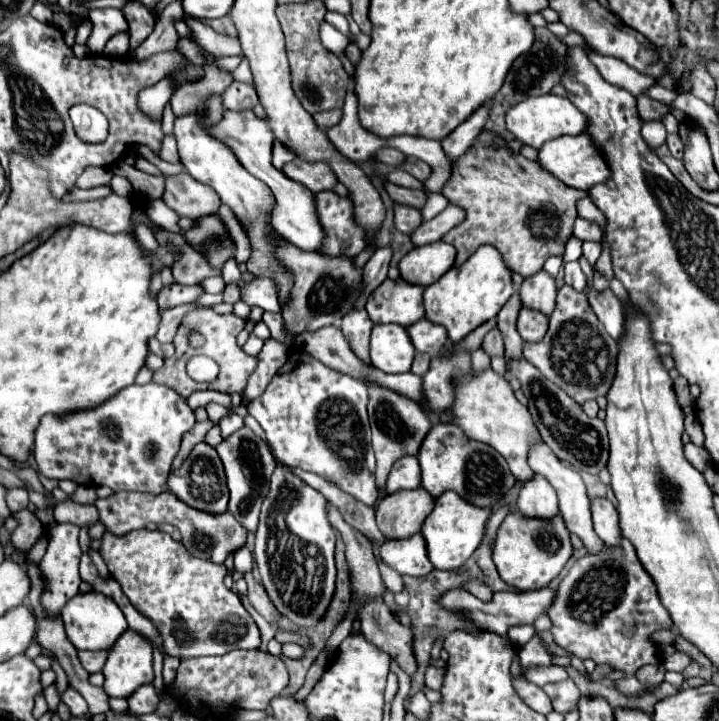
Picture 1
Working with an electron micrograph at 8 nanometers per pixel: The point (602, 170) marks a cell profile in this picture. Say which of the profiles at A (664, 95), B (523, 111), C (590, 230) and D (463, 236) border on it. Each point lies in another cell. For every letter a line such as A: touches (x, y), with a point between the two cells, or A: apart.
A: apart
B: touches (561, 135)
C: apart
D: touches (560, 180)

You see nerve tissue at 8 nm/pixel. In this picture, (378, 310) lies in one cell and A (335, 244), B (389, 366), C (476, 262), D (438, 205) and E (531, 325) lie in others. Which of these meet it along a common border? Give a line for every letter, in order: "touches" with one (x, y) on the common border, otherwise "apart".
A: apart
B: touches (391, 322)
C: touches (423, 303)
D: apart
E: apart

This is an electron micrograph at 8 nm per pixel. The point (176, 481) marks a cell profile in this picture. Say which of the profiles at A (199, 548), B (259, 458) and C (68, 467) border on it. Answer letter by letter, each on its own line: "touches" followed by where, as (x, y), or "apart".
A: touches (193, 506)
B: touches (225, 476)
C: touches (166, 479)

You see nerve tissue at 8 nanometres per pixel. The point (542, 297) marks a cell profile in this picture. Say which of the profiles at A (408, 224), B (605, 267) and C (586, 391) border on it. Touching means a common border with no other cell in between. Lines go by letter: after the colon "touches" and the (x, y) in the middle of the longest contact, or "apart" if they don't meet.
A: apart
B: apart
C: touches (555, 303)

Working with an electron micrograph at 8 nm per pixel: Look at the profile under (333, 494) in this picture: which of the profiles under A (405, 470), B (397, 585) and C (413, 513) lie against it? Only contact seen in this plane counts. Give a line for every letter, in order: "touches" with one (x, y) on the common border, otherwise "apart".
A: apart
B: touches (376, 540)
C: touches (377, 527)

